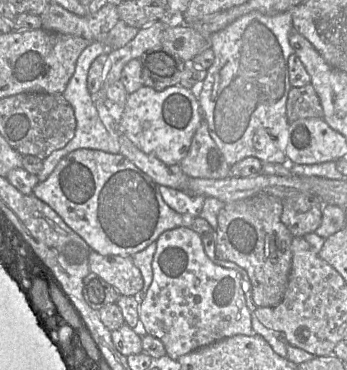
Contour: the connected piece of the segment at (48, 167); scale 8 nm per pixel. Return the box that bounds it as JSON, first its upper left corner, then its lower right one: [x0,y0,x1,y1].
[37,41,120,182]

